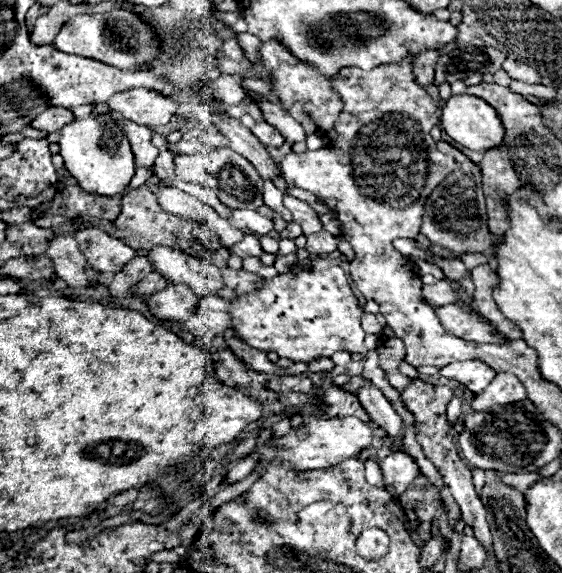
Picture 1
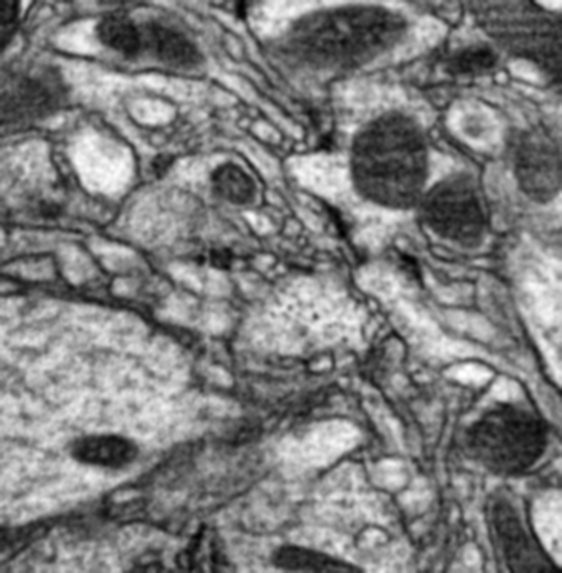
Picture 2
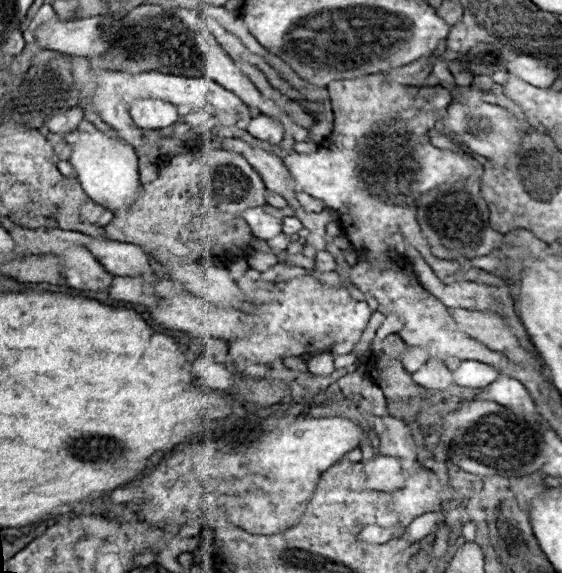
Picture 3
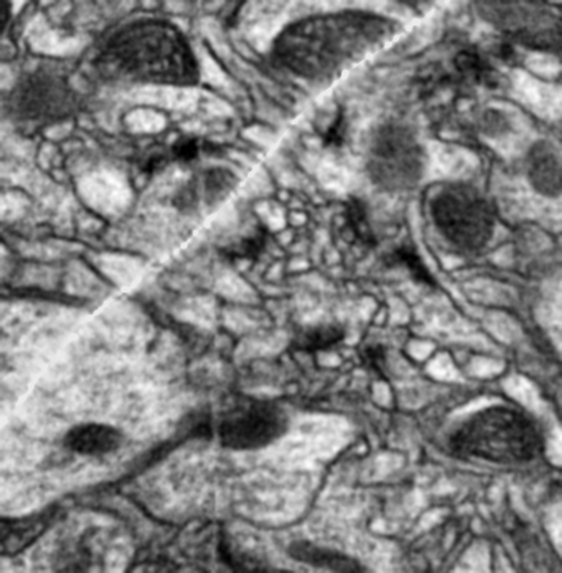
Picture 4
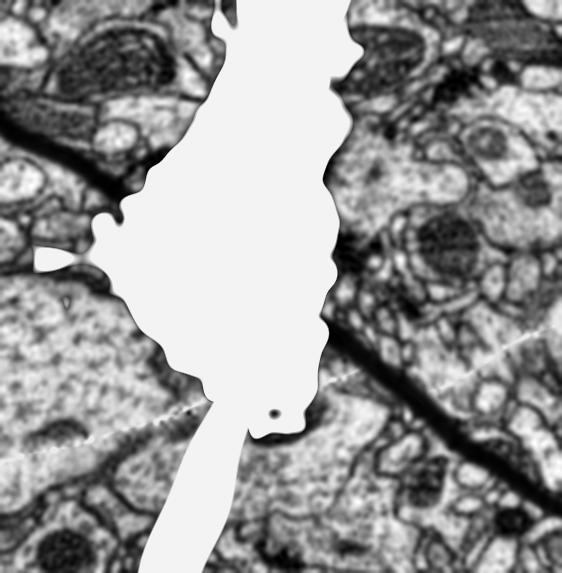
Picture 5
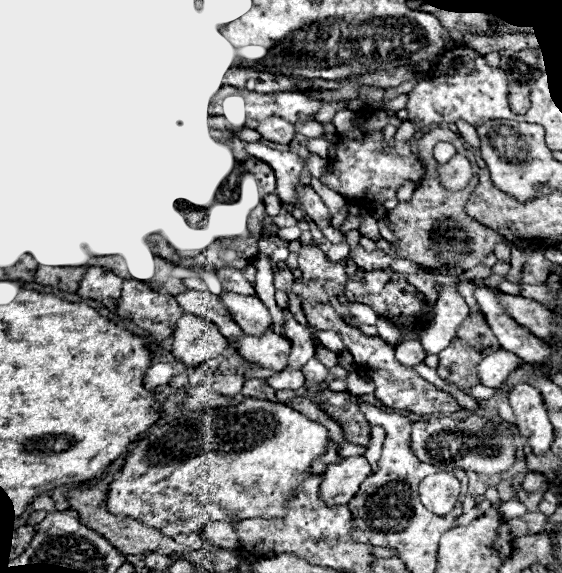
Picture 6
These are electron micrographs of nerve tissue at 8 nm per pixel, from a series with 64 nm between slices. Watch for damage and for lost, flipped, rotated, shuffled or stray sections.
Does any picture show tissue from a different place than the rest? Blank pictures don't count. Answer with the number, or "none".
none

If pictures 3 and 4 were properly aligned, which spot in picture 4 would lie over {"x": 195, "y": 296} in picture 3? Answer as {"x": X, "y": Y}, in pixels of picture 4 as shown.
{"x": 202, "y": 289}

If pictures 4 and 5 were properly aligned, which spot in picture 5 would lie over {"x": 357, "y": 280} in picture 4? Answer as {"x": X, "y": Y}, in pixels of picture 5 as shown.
{"x": 348, "y": 320}

